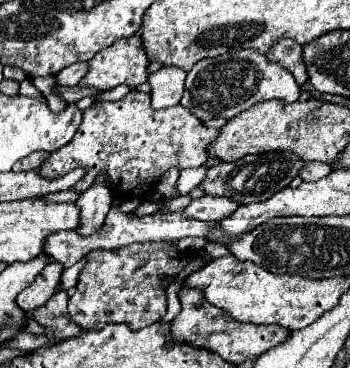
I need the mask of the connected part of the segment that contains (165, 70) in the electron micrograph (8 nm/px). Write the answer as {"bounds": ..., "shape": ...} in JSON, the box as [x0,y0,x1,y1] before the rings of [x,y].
{"bounds":[148,67,186,109],"shape":[[[162,67],[152,73],[148,77],[148,83],[152,87],[152,109],[166,109],[178,105],[184,93],[184,81],[186,73],[178,67]]]}

